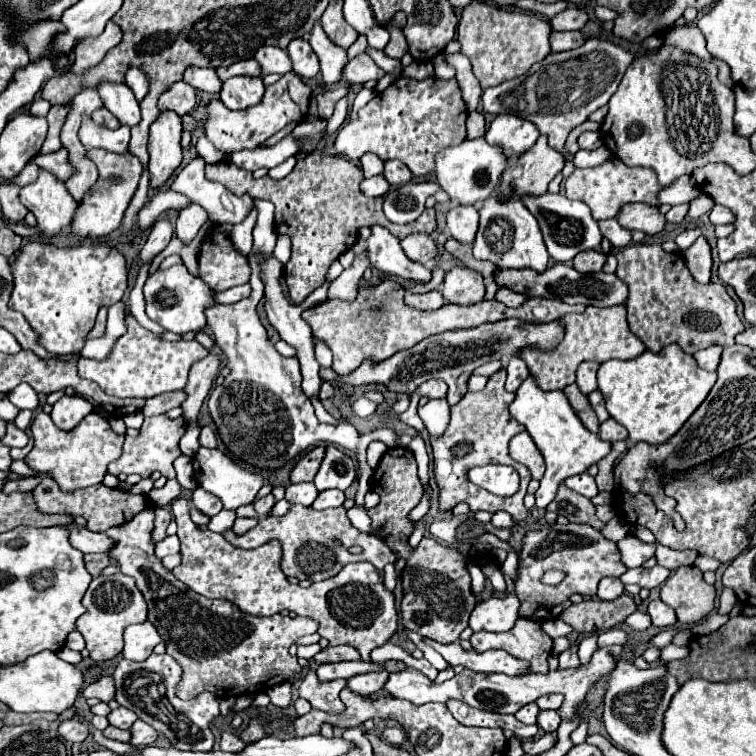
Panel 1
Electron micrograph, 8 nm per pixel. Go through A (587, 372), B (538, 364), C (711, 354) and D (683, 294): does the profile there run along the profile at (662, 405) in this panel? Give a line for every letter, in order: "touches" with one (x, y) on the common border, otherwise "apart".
A: touches (596, 376)
B: touches (624, 359)
C: touches (701, 367)
D: touches (668, 345)

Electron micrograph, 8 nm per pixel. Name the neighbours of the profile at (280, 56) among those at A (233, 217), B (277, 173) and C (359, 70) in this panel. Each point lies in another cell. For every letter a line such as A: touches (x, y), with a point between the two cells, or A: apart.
A: apart
B: apart
C: apart

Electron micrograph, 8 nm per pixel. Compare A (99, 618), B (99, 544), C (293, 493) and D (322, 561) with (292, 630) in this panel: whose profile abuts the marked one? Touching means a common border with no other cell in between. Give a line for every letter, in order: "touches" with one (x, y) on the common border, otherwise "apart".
A: touches (138, 589)
B: touches (114, 541)
C: apart
D: apart

